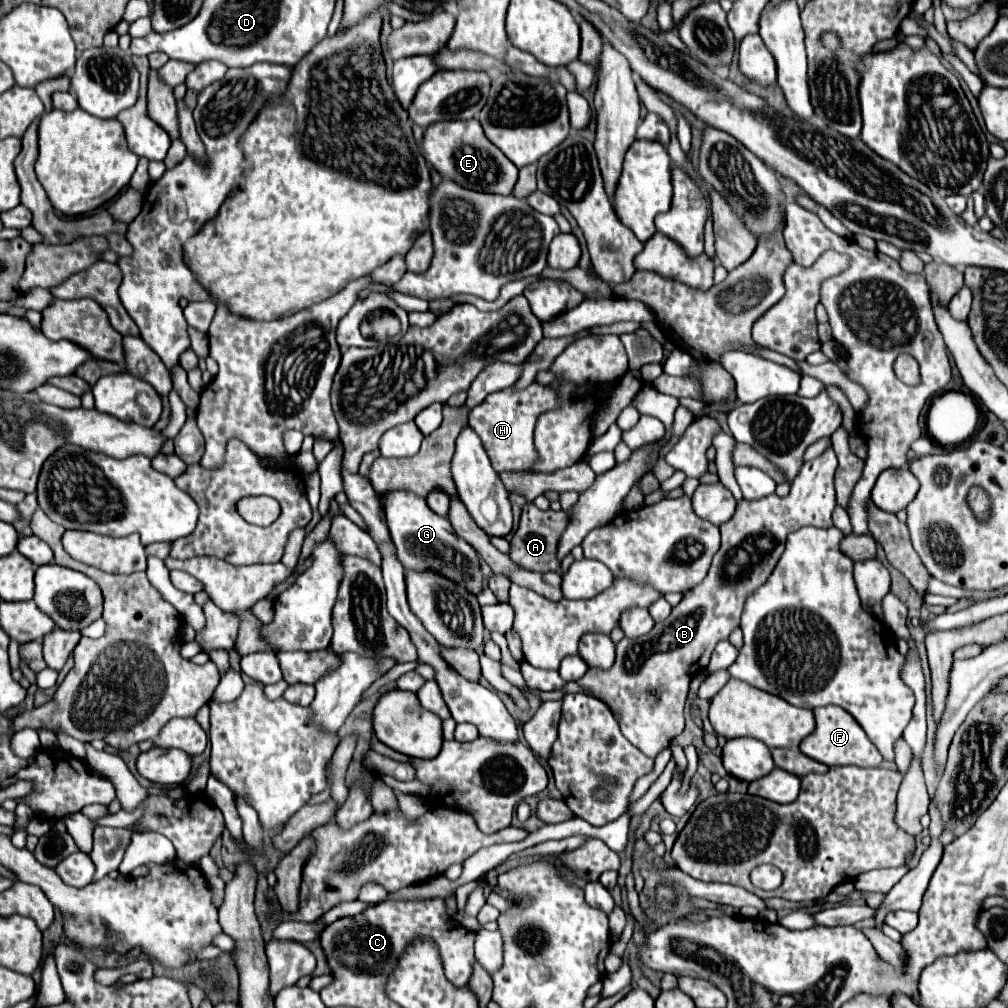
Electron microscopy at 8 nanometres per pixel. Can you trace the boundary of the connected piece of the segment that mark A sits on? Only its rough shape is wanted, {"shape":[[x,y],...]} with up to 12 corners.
{"shape":[[524,506],[510,558],[558,572],[558,542],[570,514]]}

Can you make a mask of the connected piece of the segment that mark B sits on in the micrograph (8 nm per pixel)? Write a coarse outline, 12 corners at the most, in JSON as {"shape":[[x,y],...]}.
{"shape":[[834,450],[740,500],[708,576],[578,686],[656,758],[786,534],[832,526]]}

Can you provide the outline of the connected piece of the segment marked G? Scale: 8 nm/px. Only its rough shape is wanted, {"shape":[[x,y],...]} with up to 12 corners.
{"shape":[[406,490],[386,492],[396,556],[482,592],[478,552]]}

